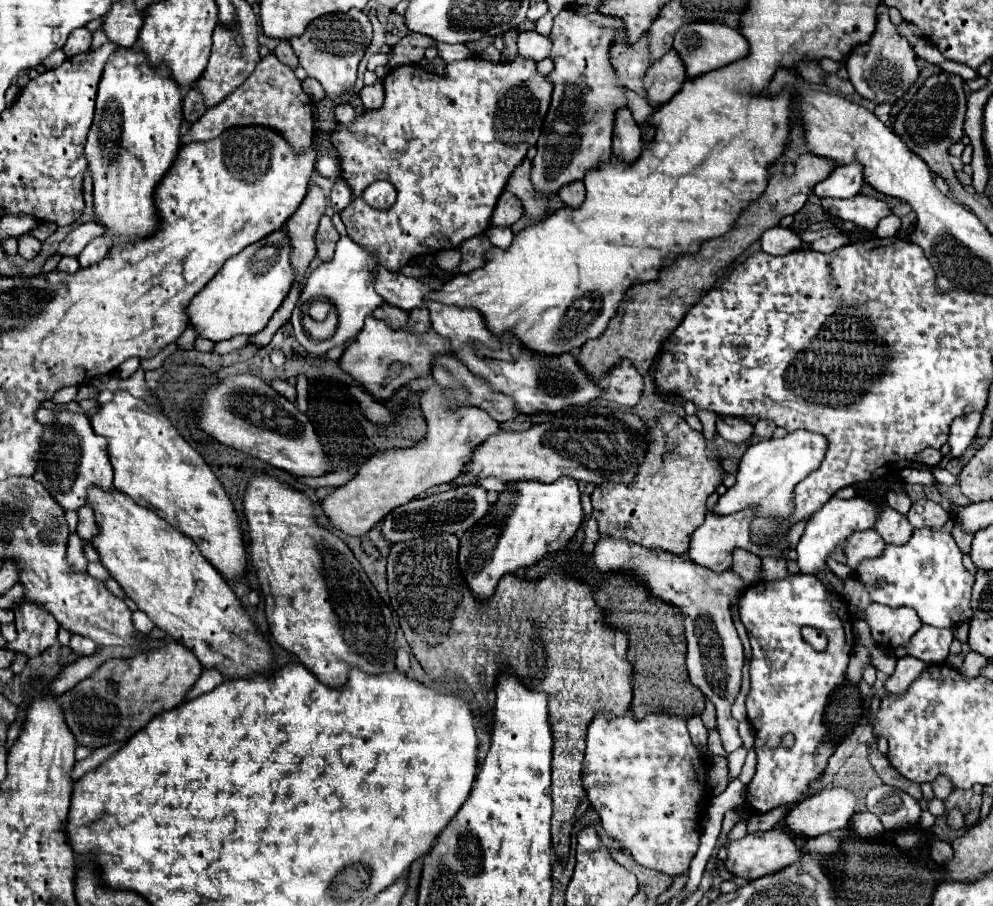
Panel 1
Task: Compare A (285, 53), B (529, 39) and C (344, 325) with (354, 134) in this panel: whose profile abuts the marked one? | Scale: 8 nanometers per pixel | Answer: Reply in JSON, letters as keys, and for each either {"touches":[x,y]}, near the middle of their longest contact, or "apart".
{"A":"apart","B":{"touches":[528,58]},"C":{"touches":[366,247]}}

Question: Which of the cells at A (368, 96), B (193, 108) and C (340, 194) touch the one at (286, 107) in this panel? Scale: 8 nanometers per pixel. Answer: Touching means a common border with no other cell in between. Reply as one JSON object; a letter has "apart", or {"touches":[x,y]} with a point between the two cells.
{"A":"apart","B":{"touches":[200,117]},"C":"apart"}

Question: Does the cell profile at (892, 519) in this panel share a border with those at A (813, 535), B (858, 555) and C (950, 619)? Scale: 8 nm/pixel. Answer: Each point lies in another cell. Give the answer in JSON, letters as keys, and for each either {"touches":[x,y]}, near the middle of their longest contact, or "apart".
{"A":{"touches":[877,517]},"B":{"touches":[879,534]},"C":{"touches":[901,543]}}

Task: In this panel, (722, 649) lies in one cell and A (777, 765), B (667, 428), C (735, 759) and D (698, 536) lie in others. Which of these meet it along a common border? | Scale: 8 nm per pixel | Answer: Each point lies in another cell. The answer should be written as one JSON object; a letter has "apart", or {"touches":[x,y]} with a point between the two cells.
{"A":{"touches":[743,593]},"B":{"touches":[630,541]},"C":{"touches":[735,749]},"D":{"touches":[706,567]}}

